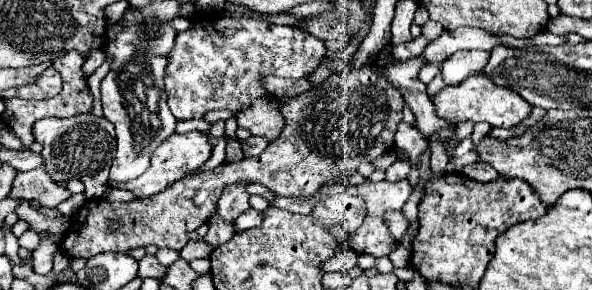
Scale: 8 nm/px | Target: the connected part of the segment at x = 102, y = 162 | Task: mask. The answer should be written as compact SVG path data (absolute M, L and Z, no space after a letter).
M93 113L73 115L69 119L39 119L33 125L33 135L43 143L45 171L53 181L81 179L87 199L101 199L107 191L107 173L115 159L115 125Z

